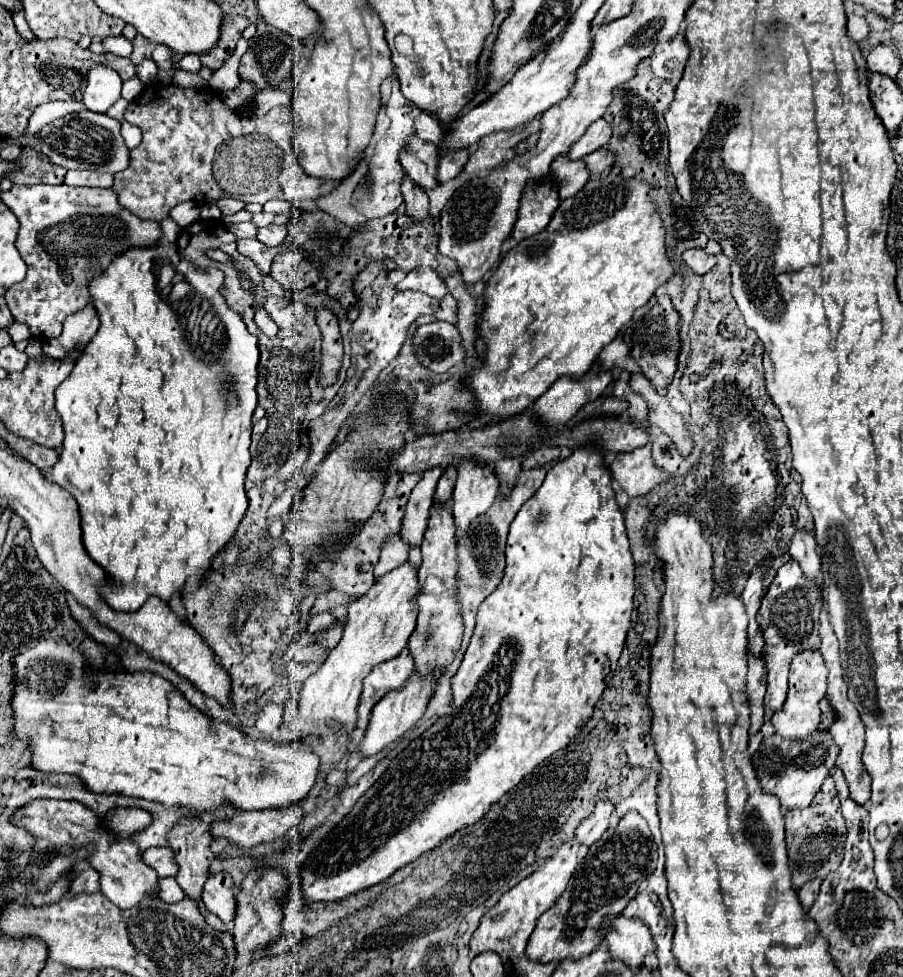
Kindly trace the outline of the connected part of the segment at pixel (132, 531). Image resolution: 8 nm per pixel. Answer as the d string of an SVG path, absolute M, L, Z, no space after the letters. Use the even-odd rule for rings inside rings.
M157 242L153 246L135 246L119 254L111 260L111 264L95 278L87 282L91 304L99 314L101 328L95 338L83 348L79 362L75 364L73 372L67 380L63 380L55 390L55 408L63 420L63 444L61 444L61 458L49 472L50 480L59 484L61 488L69 490L69 494L77 500L81 512L81 528L83 528L83 544L89 556L105 568L113 582L101 590L103 598L109 602L111 608L133 612L149 596L159 596L165 602L171 598L173 592L181 592L189 574L203 576L209 570L211 556L215 556L235 534L243 514L247 510L247 492L245 492L245 470L249 466L251 454L251 416L257 406L257 362L259 362L259 348L257 336L253 336L243 316L233 310L223 298L223 284L225 274L219 268L199 268L187 258L183 258L175 244Z

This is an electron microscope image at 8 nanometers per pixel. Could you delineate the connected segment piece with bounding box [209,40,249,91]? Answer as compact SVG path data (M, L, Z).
M239 40L234 54L226 60L221 68L212 73L209 86L219 91L234 90L241 79L238 74L240 59L248 48L247 40Z

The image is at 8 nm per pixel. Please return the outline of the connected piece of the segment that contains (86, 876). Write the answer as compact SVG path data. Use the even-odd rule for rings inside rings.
M87 868L87 870L83 870L81 874L77 874L73 880L71 880L71 884L69 884L69 896L73 894L73 896L77 896L77 894L81 894L81 892L85 892L85 894L97 894L97 892L101 892L101 874L95 870L95 868Z

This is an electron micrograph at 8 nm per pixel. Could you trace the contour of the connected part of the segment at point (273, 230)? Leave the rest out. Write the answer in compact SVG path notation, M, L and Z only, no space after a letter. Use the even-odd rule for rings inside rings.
M283 224L283 226L267 226L267 228L259 230L257 240L261 240L265 246L279 246L279 244L283 244L287 240L287 236L289 236L287 224Z

